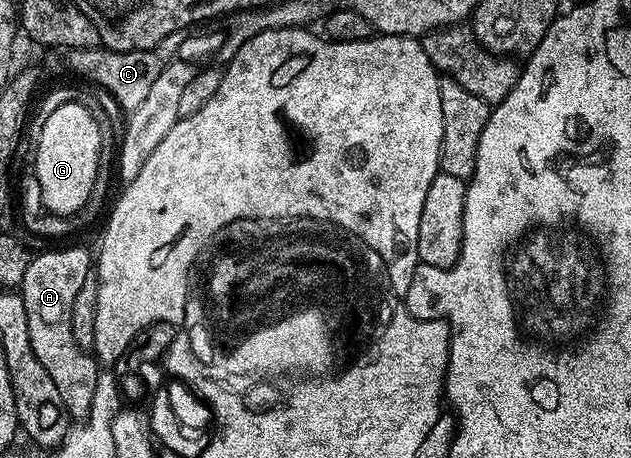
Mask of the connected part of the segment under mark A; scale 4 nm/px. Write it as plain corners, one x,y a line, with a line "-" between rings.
70,246
67,250
46,250
43,254
35,253
31,257
20,285
24,309
28,312
28,336
32,340
32,352
36,352
36,360
40,360
48,376
52,376
56,389
60,392
60,400
64,400
64,408
74,420
85,420
89,417
100,373
100,363
97,357
93,353
80,349
72,336
72,306
76,304
76,296
80,293
80,287
84,285
84,276
90,273
92,273
91,251
89,254
88,251
81,250
78,246

